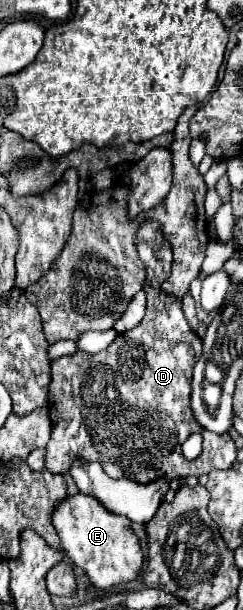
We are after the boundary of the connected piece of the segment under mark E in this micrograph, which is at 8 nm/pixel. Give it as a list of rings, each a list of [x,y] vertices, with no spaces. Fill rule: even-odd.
[[[81,492],[73,496],[67,494],[53,508],[53,526],[71,562],[83,568],[97,588],[109,590],[115,584],[127,584],[139,576],[145,556],[137,536],[133,534],[131,520],[109,512],[95,498]]]

